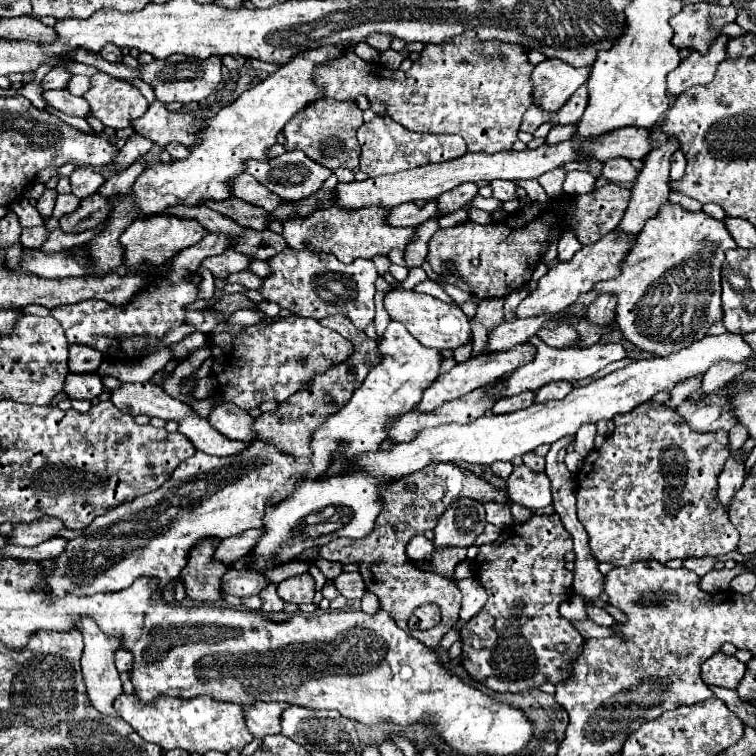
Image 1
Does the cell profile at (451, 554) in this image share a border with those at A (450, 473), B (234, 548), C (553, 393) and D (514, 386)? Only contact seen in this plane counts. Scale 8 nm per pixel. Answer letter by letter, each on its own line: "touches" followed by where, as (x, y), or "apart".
A: touches (442, 576)
B: apart
C: apart
D: apart

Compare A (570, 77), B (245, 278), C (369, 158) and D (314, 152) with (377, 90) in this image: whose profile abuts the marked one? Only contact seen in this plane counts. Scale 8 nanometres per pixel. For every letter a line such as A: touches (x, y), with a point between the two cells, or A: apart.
A: touches (531, 86)
B: apart
C: touches (425, 132)
D: touches (336, 99)

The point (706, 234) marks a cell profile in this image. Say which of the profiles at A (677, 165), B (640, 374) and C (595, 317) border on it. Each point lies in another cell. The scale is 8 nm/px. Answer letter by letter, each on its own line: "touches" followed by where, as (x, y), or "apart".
A: apart
B: touches (680, 348)
C: touches (611, 298)

